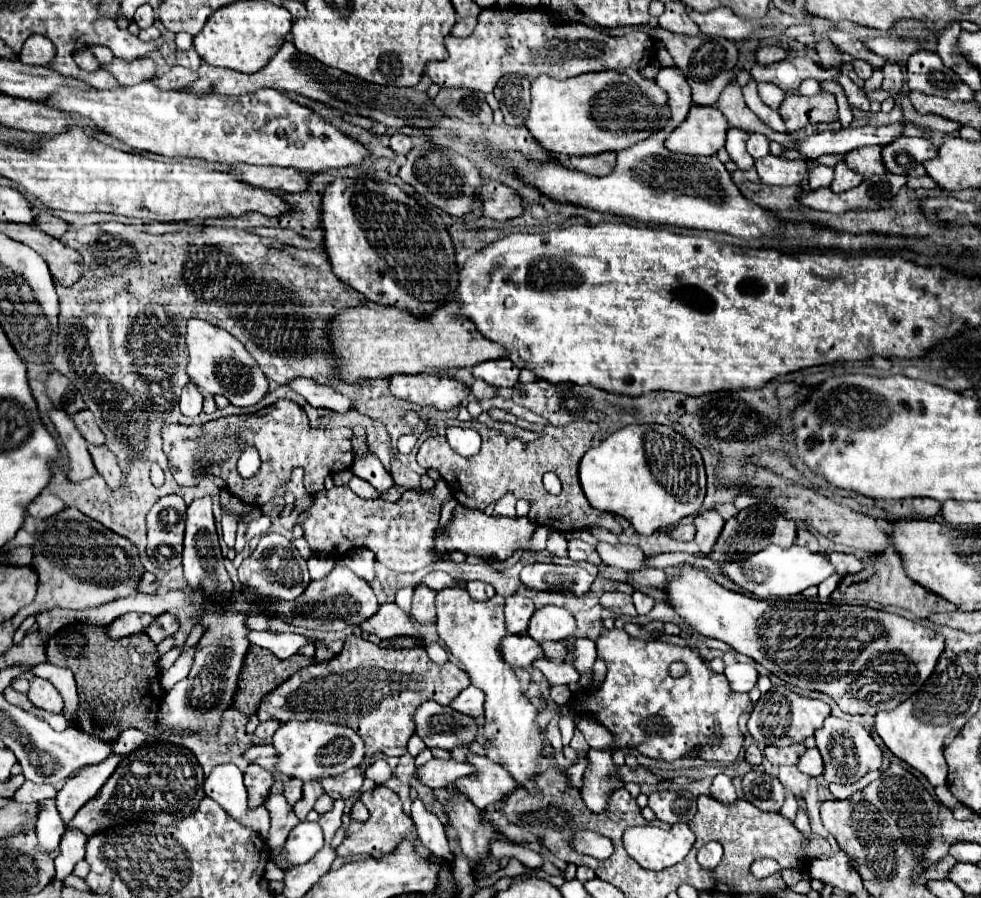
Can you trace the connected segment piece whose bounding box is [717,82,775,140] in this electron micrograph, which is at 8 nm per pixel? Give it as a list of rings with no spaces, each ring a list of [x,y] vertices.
[[[729,82],[717,102],[717,108],[727,116],[729,124],[735,128],[741,128],[745,132],[761,132],[765,134],[769,140],[773,140],[775,130],[771,130],[765,122],[761,122],[745,104],[743,94],[741,94],[741,86],[735,82]]]

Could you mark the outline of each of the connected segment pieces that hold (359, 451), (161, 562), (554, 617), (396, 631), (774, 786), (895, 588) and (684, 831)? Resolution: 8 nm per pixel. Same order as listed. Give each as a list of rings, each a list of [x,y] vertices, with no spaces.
[[[353,428],[353,448],[355,448],[355,464],[351,472],[363,480],[367,480],[377,490],[389,490],[393,486],[393,476],[383,468],[381,460],[369,452],[365,428]]]
[[[171,494],[163,496],[155,502],[155,506],[147,514],[147,556],[155,560],[157,568],[171,570],[181,564],[181,550],[183,550],[183,532],[185,532],[185,502],[181,496]]]
[[[543,606],[531,616],[527,632],[531,638],[539,642],[545,642],[545,640],[559,642],[569,638],[575,628],[577,628],[575,618],[565,608]]]
[[[395,602],[381,604],[379,612],[361,624],[363,632],[375,634],[379,638],[395,638],[395,636],[411,636],[423,640],[419,630],[413,626],[407,612],[403,612]]]
[[[751,770],[741,780],[741,786],[745,800],[761,808],[763,812],[779,812],[785,802],[783,784],[777,778],[765,774],[763,770]]]
[[[885,552],[879,562],[865,562],[865,568],[857,574],[847,574],[837,590],[831,594],[833,604],[845,604],[849,598],[861,598],[861,600],[875,600],[881,606],[899,606],[905,610],[911,610],[917,618],[927,618],[931,612],[953,612],[957,606],[943,600],[941,596],[935,596],[933,592],[921,588],[915,584],[903,570],[901,558],[895,552]]]
[[[683,822],[673,824],[669,832],[655,826],[635,826],[623,834],[627,854],[647,870],[663,870],[681,862],[693,842],[695,834]]]

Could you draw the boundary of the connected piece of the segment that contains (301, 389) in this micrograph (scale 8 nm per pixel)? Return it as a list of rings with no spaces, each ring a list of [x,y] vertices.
[[[309,378],[293,380],[291,388],[295,392],[299,392],[313,408],[327,408],[327,410],[333,410],[333,412],[349,412],[349,410],[355,408],[353,400],[349,400],[347,396],[339,394],[331,386],[319,384],[319,382],[309,380]]]

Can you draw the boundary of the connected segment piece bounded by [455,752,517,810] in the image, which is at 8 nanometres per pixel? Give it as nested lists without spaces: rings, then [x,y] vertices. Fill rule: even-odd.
[[[467,752],[467,764],[475,766],[475,776],[463,776],[455,782],[455,786],[479,808],[485,810],[489,804],[503,800],[507,794],[515,790],[513,776],[499,764],[487,760],[485,756]]]

